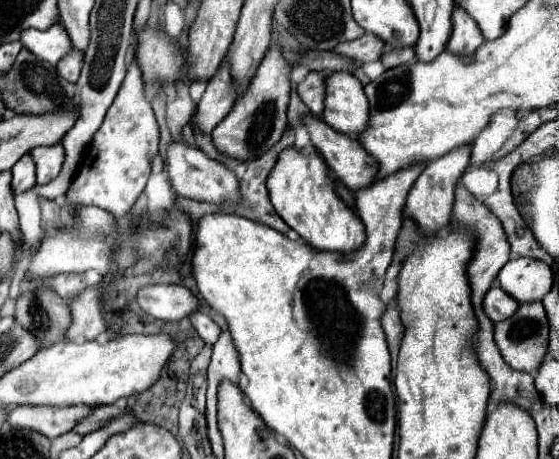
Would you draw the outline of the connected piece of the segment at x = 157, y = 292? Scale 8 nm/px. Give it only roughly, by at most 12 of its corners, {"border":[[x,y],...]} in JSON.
{"border":[[155,284],[137,292],[149,316],[165,322],[201,308],[189,288]]}

